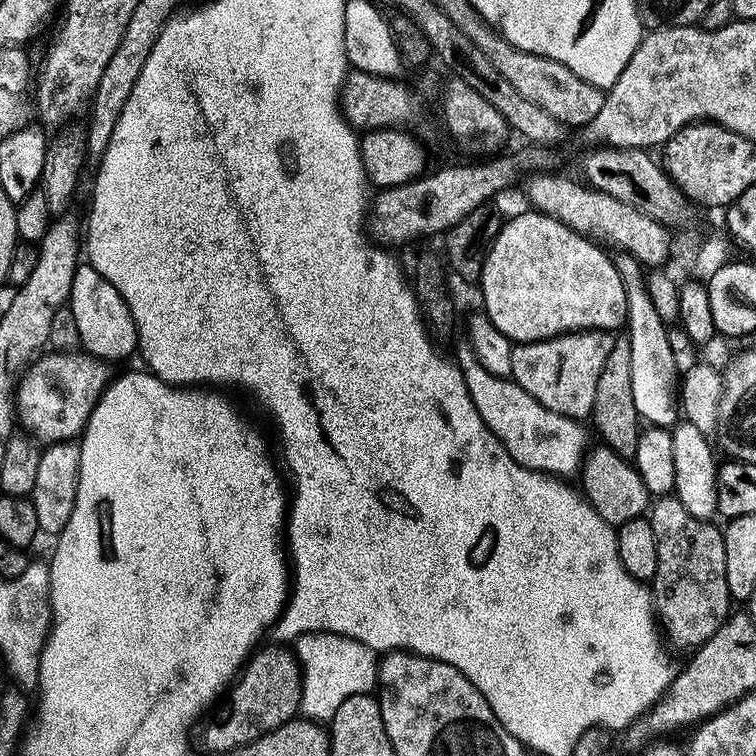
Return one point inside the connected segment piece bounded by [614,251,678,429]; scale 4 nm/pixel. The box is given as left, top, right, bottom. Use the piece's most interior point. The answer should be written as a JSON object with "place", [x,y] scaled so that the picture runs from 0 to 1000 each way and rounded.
{"place":[862,489]}

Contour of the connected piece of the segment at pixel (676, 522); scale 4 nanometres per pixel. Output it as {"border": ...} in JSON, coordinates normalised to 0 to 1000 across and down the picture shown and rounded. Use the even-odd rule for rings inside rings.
{"border":[[[893,653],[864,660],[854,687],[864,702],[869,724],[869,754],[860,769],[865,808],[885,853],[889,851],[894,857],[919,860],[933,852],[958,827],[966,813],[963,799],[970,798],[960,775],[958,705],[951,697],[946,698],[946,692],[918,685],[918,680],[913,680],[913,675],[902,669],[902,664]]]}

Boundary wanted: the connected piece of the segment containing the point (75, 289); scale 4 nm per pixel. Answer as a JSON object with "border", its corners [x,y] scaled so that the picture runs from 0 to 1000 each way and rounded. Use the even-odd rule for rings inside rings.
{"border":[[[111,347],[104,351],[98,362],[93,406],[98,415],[99,430],[103,431],[104,459],[115,470],[128,476],[149,479],[164,476],[181,464],[180,427],[156,384],[130,362],[120,349]]]}

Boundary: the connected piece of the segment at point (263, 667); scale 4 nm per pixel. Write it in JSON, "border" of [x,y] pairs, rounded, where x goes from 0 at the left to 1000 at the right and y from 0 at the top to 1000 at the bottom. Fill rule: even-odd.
{"border":[[[376,854],[365,856],[370,857],[345,856],[329,868],[315,898],[306,906],[307,927],[302,931],[303,944],[296,954],[275,959],[267,971],[267,981],[278,993],[300,997],[304,991],[316,989],[373,960],[397,942],[399,894],[392,864],[382,858],[380,862],[376,858],[380,856]]]}

